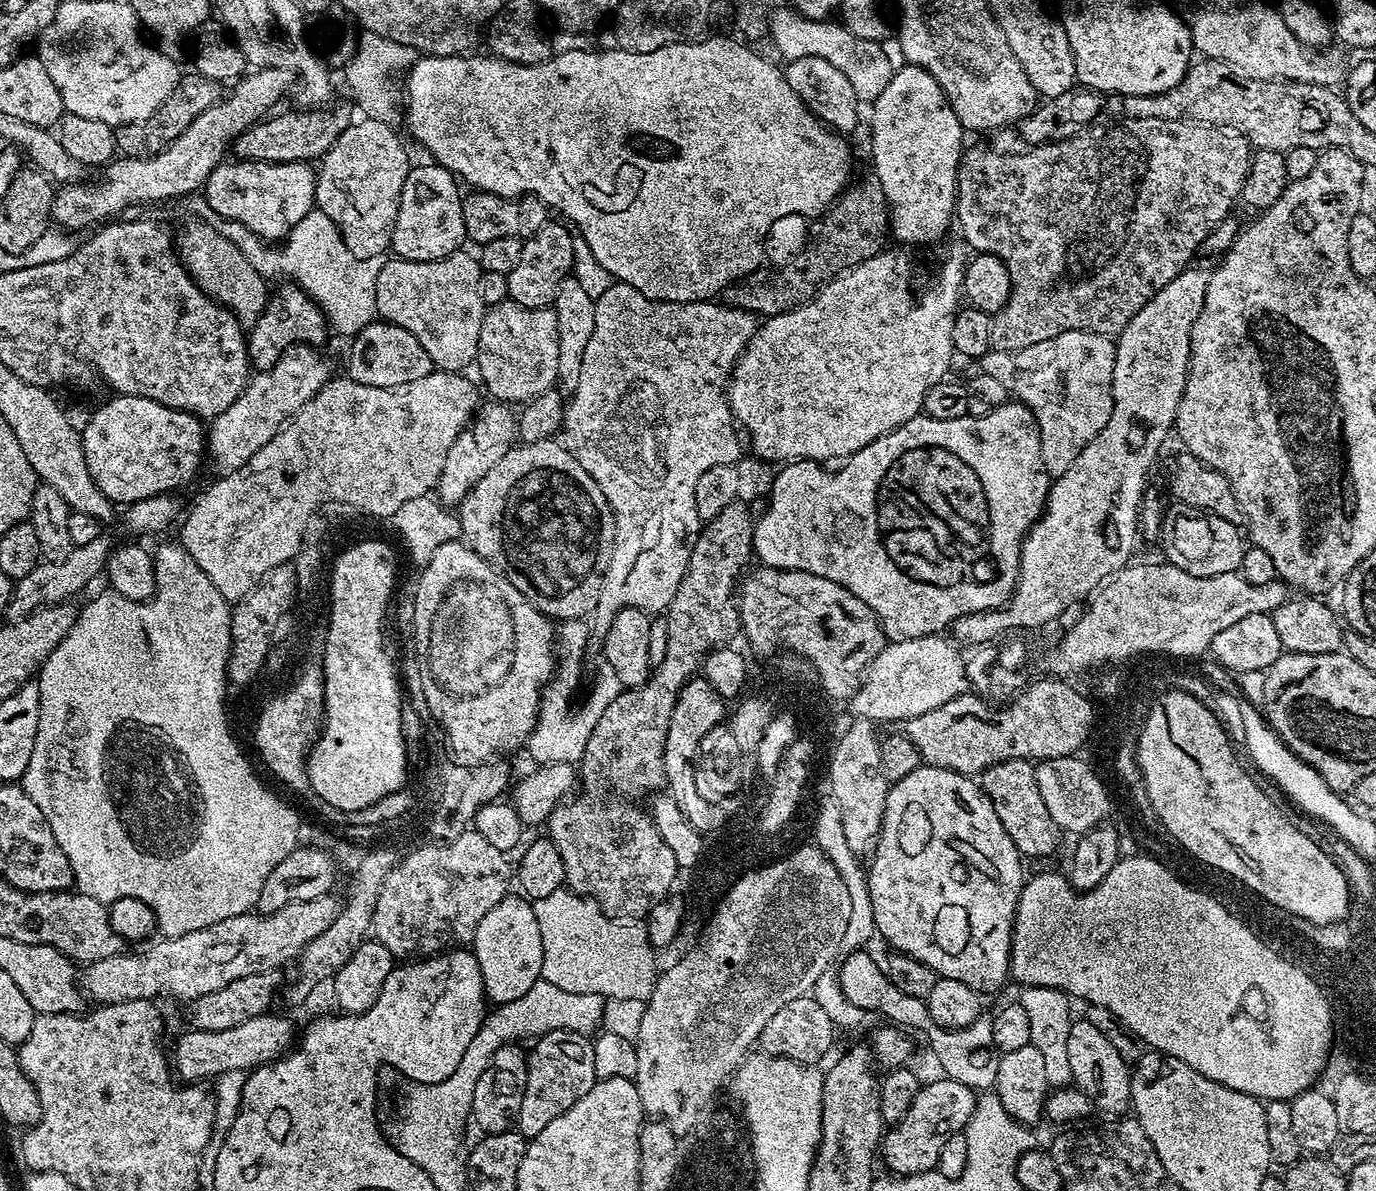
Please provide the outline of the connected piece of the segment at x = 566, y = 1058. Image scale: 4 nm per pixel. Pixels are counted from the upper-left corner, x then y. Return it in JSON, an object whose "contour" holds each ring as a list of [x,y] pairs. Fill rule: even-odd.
{"contour":[[[554,1030],[539,1037],[533,1044],[536,1045],[532,1052],[530,1048],[527,1053],[526,1094],[515,1122],[515,1127],[525,1138],[546,1130],[546,1126],[550,1126],[554,1118],[566,1114],[566,1110],[570,1110],[578,1098],[586,1098],[597,1081],[594,1074],[594,1046],[588,1036],[570,1030]]]}

